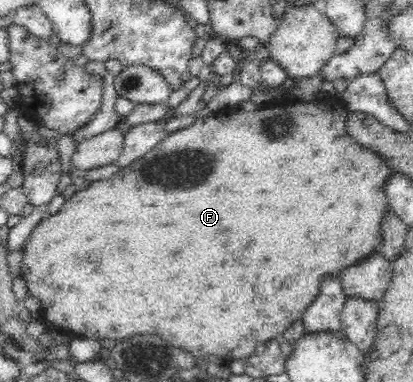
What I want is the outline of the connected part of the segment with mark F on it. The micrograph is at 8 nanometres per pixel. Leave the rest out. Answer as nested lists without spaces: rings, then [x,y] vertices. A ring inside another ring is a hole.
[[[333,89],[326,94],[318,101],[300,101],[296,104],[286,101],[264,109],[260,109],[251,100],[244,100],[235,109],[225,109],[197,118],[187,127],[166,135],[142,158],[121,168],[115,175],[92,181],[85,190],[80,189],[66,199],[56,214],[44,218],[32,229],[31,236],[22,246],[24,254],[19,277],[27,282],[29,296],[38,298],[42,308],[46,308],[44,320],[48,324],[70,330],[78,334],[78,337],[92,340],[102,340],[102,336],[110,336],[110,340],[122,340],[138,332],[158,332],[162,340],[174,340],[176,348],[186,348],[196,358],[222,356],[230,362],[244,361],[264,343],[280,338],[292,322],[302,319],[307,308],[314,302],[320,292],[324,274],[340,273],[342,269],[358,264],[371,252],[378,250],[382,238],[381,222],[385,212],[390,209],[385,195],[385,182],[394,170],[377,152],[364,148],[348,136],[345,118],[349,111],[346,102],[342,100],[342,93]],[[114,224],[120,224],[118,230],[122,232],[106,232],[114,230]]]

